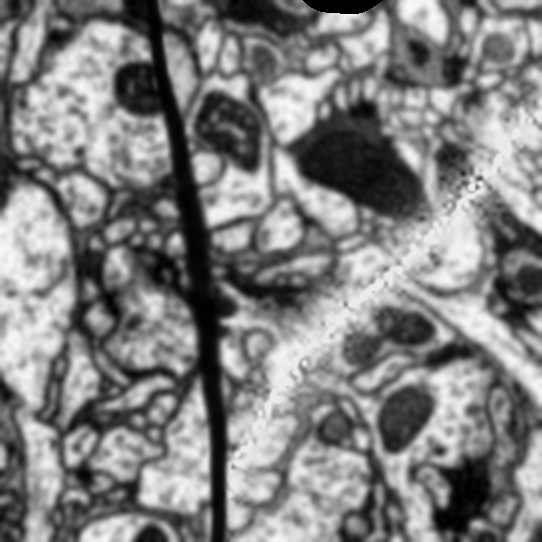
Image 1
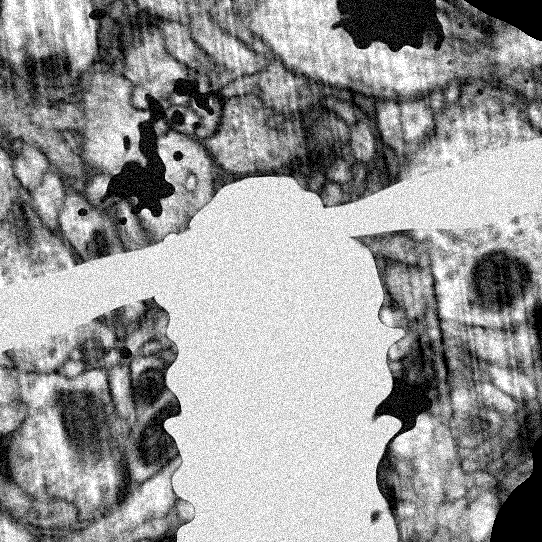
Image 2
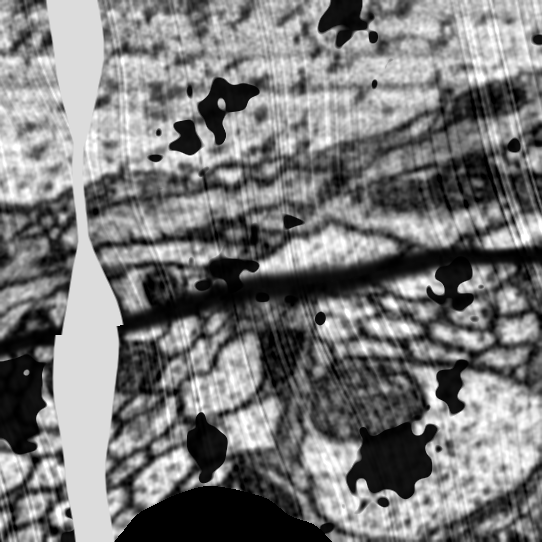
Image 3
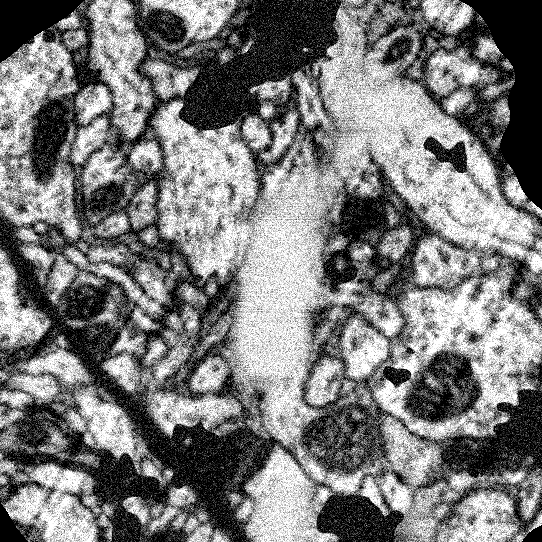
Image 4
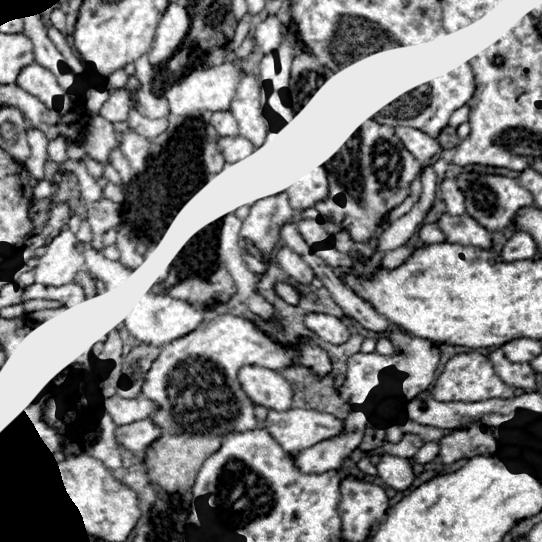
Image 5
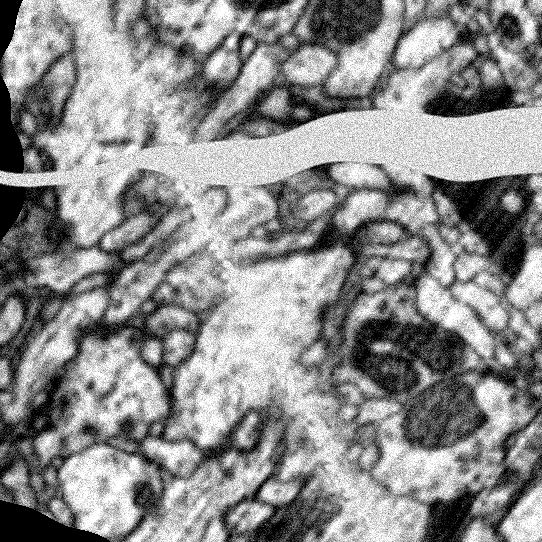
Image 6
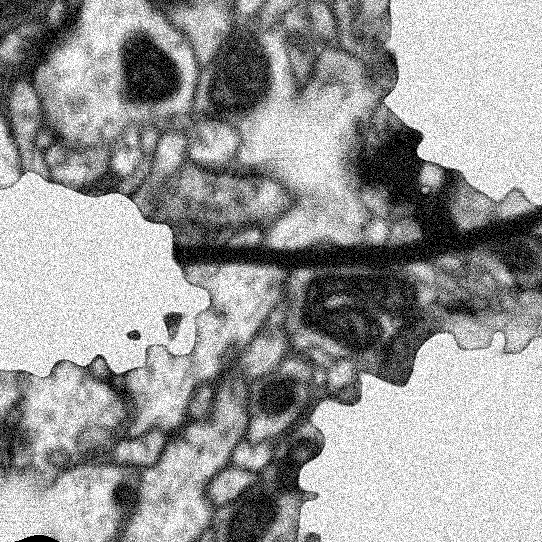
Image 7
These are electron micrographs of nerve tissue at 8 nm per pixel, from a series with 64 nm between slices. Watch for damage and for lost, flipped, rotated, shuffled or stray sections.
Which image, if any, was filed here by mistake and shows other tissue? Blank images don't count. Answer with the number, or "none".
3

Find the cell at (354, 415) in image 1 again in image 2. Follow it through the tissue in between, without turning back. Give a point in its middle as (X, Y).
(109, 361)

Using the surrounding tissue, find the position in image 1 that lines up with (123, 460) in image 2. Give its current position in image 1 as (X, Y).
(436, 355)

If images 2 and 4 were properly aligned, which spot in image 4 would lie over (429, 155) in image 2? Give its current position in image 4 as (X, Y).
(441, 296)

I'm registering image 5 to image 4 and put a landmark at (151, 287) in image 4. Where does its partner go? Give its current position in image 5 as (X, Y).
(392, 230)

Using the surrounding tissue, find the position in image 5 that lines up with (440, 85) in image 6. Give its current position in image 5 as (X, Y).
(178, 276)

